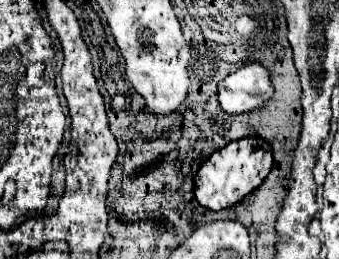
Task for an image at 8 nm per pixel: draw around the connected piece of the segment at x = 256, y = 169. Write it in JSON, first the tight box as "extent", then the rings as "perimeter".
{"extent":[194,138,272,210],"perimeter":[[[242,138],[216,150],[194,176],[194,196],[208,210],[224,210],[238,204],[244,196],[256,190],[272,168],[272,148],[262,138]]]}

